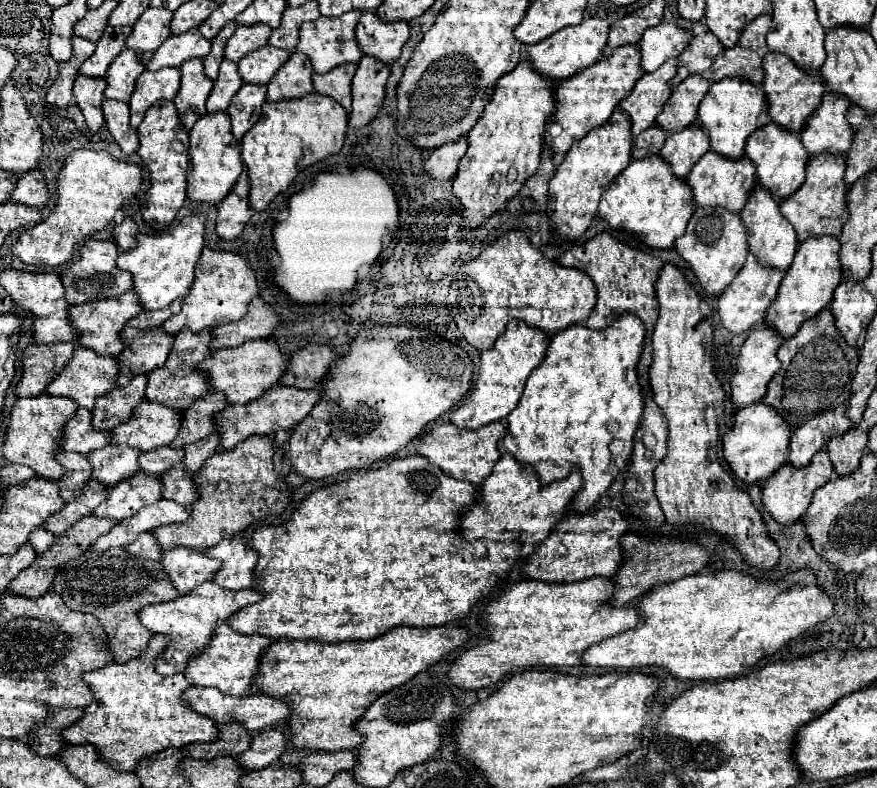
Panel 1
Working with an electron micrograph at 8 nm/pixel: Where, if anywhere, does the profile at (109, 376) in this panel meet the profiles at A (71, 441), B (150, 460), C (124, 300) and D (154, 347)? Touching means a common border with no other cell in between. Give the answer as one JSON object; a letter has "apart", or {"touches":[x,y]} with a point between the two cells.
{"A":{"touches":[84,407]},"B":"apart","C":{"touches":[97,352]},"D":{"touches":[119,371]}}

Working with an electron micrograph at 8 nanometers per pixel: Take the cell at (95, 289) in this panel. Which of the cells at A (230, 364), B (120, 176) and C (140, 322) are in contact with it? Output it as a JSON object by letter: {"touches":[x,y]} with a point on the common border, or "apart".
{"A":"apart","B":{"touches":[79,251]},"C":"apart"}

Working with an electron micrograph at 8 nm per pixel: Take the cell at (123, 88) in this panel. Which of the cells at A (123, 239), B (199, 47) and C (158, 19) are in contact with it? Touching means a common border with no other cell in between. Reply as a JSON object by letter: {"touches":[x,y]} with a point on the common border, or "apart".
{"A":"apart","B":{"touches":[150,60]},"C":{"touches":[140,50]}}

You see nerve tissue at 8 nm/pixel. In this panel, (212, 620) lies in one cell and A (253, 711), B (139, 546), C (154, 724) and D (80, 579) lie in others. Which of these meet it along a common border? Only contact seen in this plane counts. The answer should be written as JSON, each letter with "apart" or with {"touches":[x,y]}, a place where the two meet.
{"A":"apart","B":"apart","C":{"touches":[162,655]},"D":{"touches":[152,604]}}

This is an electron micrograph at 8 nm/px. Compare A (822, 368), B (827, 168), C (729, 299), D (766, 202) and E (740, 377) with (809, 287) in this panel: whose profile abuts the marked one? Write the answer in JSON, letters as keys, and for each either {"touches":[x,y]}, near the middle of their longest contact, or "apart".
{"A":{"touches":[807,320]},"B":{"touches":[818,236]},"C":{"touches":[775,297]},"D":{"touches":[793,256]},"E":{"touches":[776,329]}}

